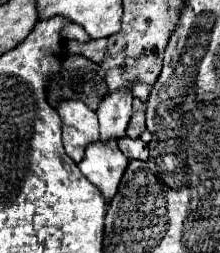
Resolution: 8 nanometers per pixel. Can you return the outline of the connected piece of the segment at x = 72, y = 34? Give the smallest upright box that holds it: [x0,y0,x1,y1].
[61,24,91,42]

